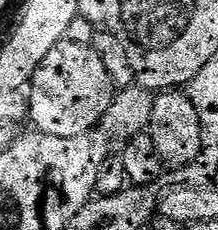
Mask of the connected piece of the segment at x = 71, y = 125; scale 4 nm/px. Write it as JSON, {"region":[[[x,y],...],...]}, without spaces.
{"region":[[[58,43],[36,69],[29,84],[31,119],[36,132],[53,137],[81,137],[89,133],[115,104],[117,88],[101,57],[89,45]]]}

